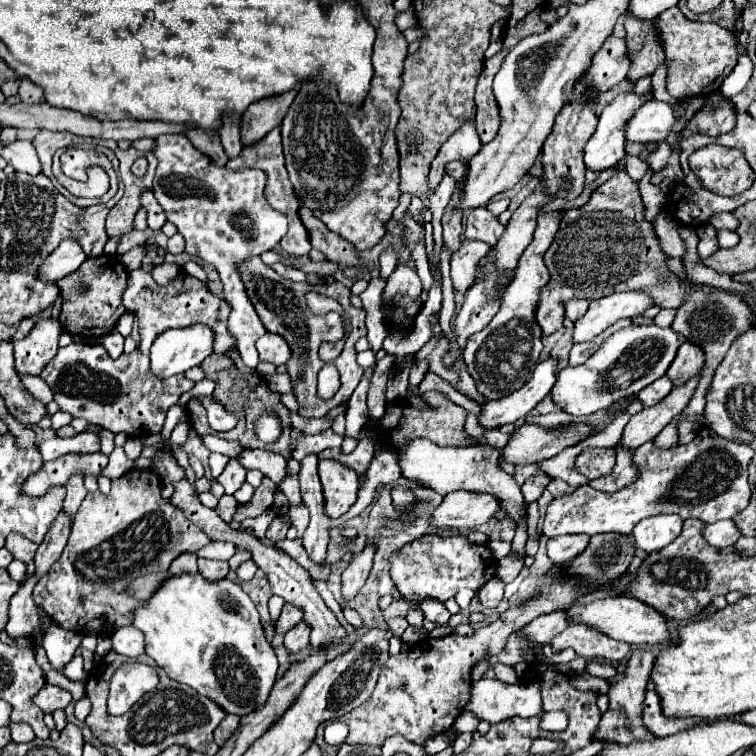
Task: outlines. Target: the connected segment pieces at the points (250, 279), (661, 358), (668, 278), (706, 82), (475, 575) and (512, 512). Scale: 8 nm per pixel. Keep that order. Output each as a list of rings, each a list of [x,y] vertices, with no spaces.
[[[253,258],[251,262],[243,264],[243,280],[247,284],[247,294],[255,306],[255,312],[259,314],[263,326],[267,328],[267,332],[275,332],[279,336],[283,336],[291,348],[291,360],[287,360],[287,374],[291,378],[291,384],[293,384],[293,394],[299,402],[299,416],[303,418],[323,418],[331,408],[339,406],[341,402],[347,402],[353,394],[353,390],[357,388],[361,376],[363,376],[363,370],[361,366],[355,362],[355,342],[359,338],[359,334],[367,334],[367,328],[365,328],[365,312],[363,310],[357,310],[357,328],[353,328],[353,332],[349,334],[347,338],[347,344],[341,352],[341,356],[333,362],[339,372],[341,372],[341,390],[337,390],[337,394],[329,400],[323,400],[317,396],[317,374],[319,370],[325,366],[325,362],[317,356],[317,350],[321,346],[321,342],[329,340],[327,338],[327,328],[329,328],[329,318],[327,316],[315,316],[309,308],[307,308],[307,302],[305,302],[305,294],[307,292],[313,292],[305,282],[291,282],[291,280],[283,280],[277,272],[273,272],[269,266],[265,266],[261,262],[261,258]]]
[[[655,324],[623,328],[611,334],[585,364],[559,370],[549,396],[563,412],[571,416],[589,416],[597,410],[605,410],[621,398],[633,396],[647,384],[665,376],[679,346],[679,334],[675,334],[671,328],[659,328]]]
[[[619,170],[601,184],[587,204],[563,214],[555,240],[545,254],[545,266],[551,272],[551,282],[541,290],[541,302],[537,306],[537,322],[545,336],[563,328],[565,304],[571,298],[595,300],[603,298],[603,294],[641,290],[659,308],[679,308],[679,302],[691,294],[691,286],[665,266],[659,238],[643,218],[639,186],[625,170]]]
[[[677,6],[665,10],[655,20],[653,28],[657,30],[667,58],[667,92],[677,100],[717,92],[737,64],[739,56],[735,50],[735,38],[731,38],[733,34],[727,34],[727,30],[711,22],[691,22],[683,18]]]
[[[463,536],[417,538],[391,556],[391,578],[401,598],[413,606],[419,606],[419,602],[427,598],[445,602],[461,588],[471,588],[477,592],[487,580],[495,576],[495,570],[497,560],[493,558],[491,550],[483,544],[471,544]]]
[[[415,438],[407,442],[403,452],[397,454],[401,476],[429,488],[441,496],[447,496],[457,490],[465,492],[479,492],[491,494],[497,498],[501,510],[507,514],[509,522],[517,526],[525,512],[525,500],[521,494],[521,486],[515,482],[513,476],[505,474],[499,468],[499,450],[493,446],[465,446],[465,448],[451,448],[451,446],[437,446],[431,440]]]

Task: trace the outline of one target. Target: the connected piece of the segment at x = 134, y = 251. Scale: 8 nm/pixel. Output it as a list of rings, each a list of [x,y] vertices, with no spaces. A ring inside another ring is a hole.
[[[144,246],[132,248],[128,253],[121,256],[120,262],[125,266],[128,272],[142,267],[142,259],[147,251]]]

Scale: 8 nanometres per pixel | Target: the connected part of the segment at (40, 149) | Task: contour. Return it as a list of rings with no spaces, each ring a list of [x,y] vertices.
[[[41,130],[35,138],[33,138],[33,146],[39,154],[39,160],[43,160],[43,174],[53,178],[51,172],[51,158],[59,148],[67,148],[73,142],[73,134],[69,132],[49,132],[49,130]]]

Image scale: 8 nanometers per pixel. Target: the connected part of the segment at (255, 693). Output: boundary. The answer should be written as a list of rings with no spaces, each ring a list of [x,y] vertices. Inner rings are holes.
[[[201,574],[171,576],[157,594],[147,600],[147,606],[135,610],[133,626],[145,634],[147,654],[167,672],[175,682],[183,682],[199,694],[211,698],[227,714],[239,718],[263,706],[277,678],[277,656],[273,646],[265,640],[259,612],[251,598],[229,578],[219,582],[207,582]]]

